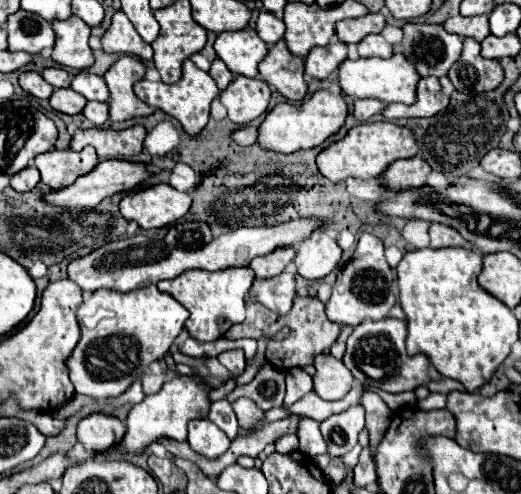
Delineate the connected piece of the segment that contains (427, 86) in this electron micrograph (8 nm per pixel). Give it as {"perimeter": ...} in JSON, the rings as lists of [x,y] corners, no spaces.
{"perimeter":[[[424,77],[418,83],[418,99],[414,105],[388,105],[384,117],[392,119],[410,119],[410,117],[432,117],[448,107],[448,96],[444,95],[440,81],[436,77]]]}

